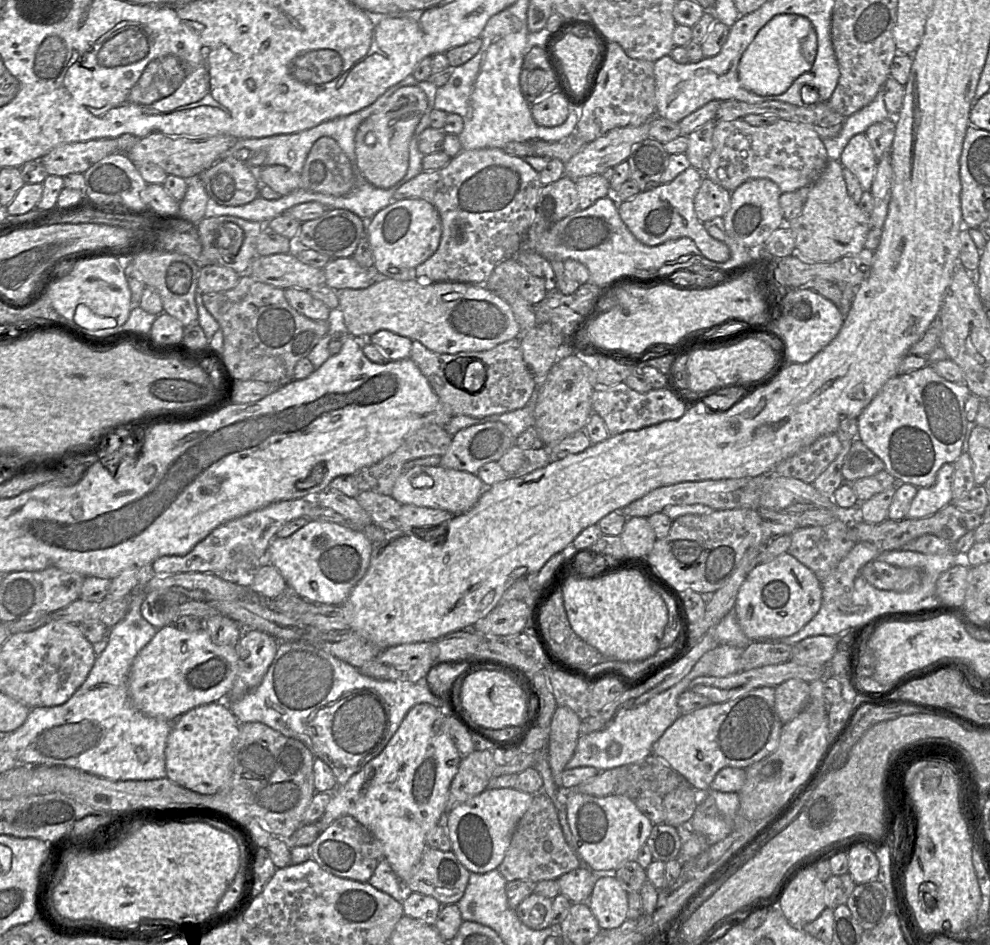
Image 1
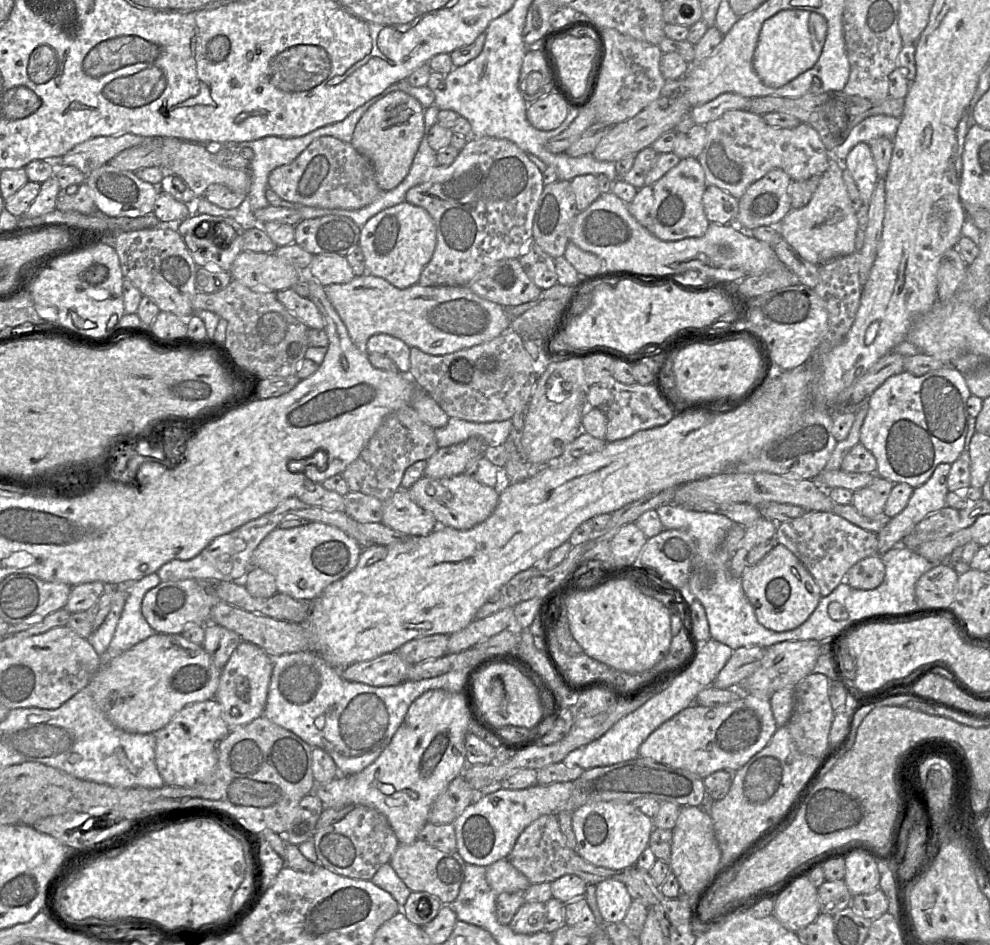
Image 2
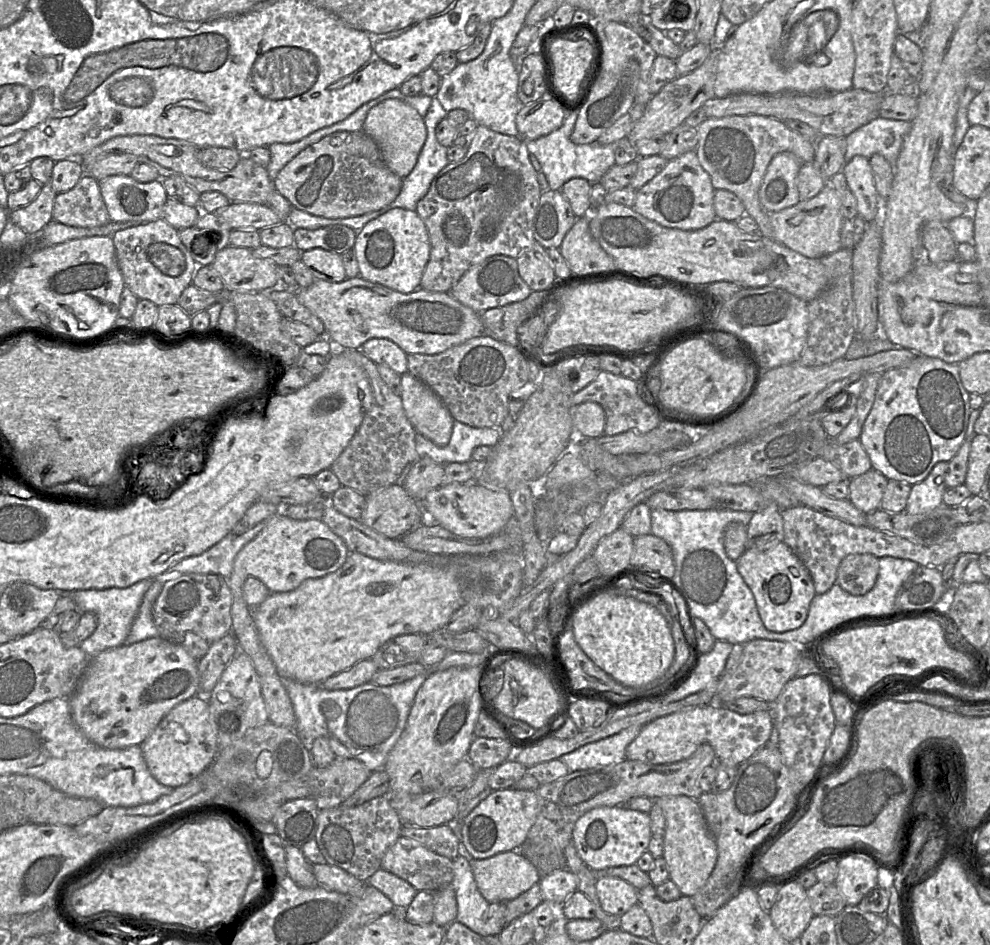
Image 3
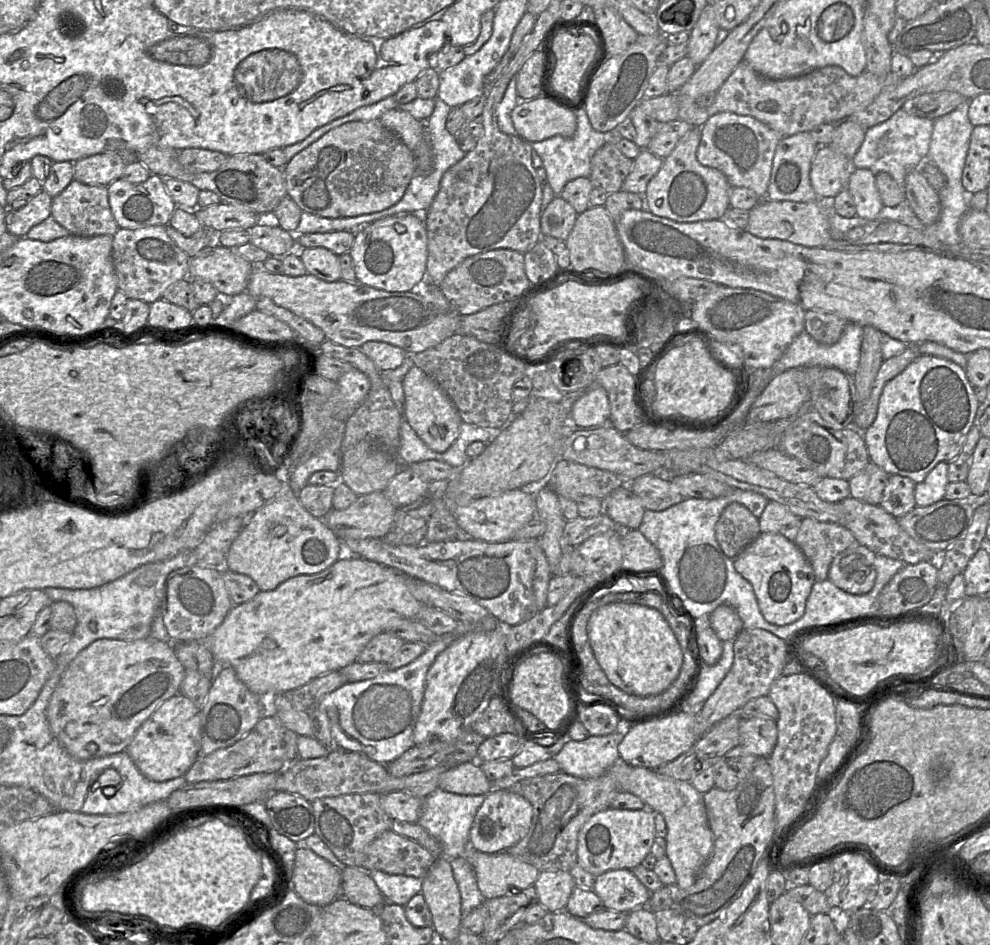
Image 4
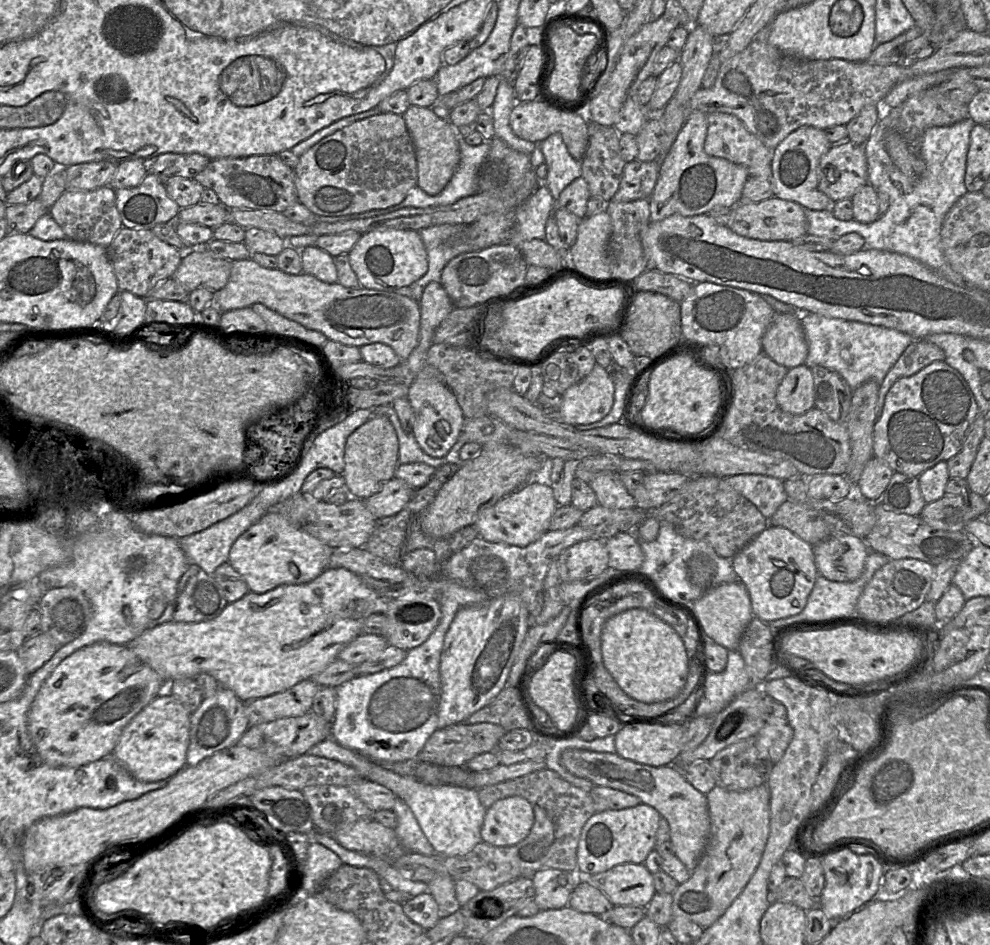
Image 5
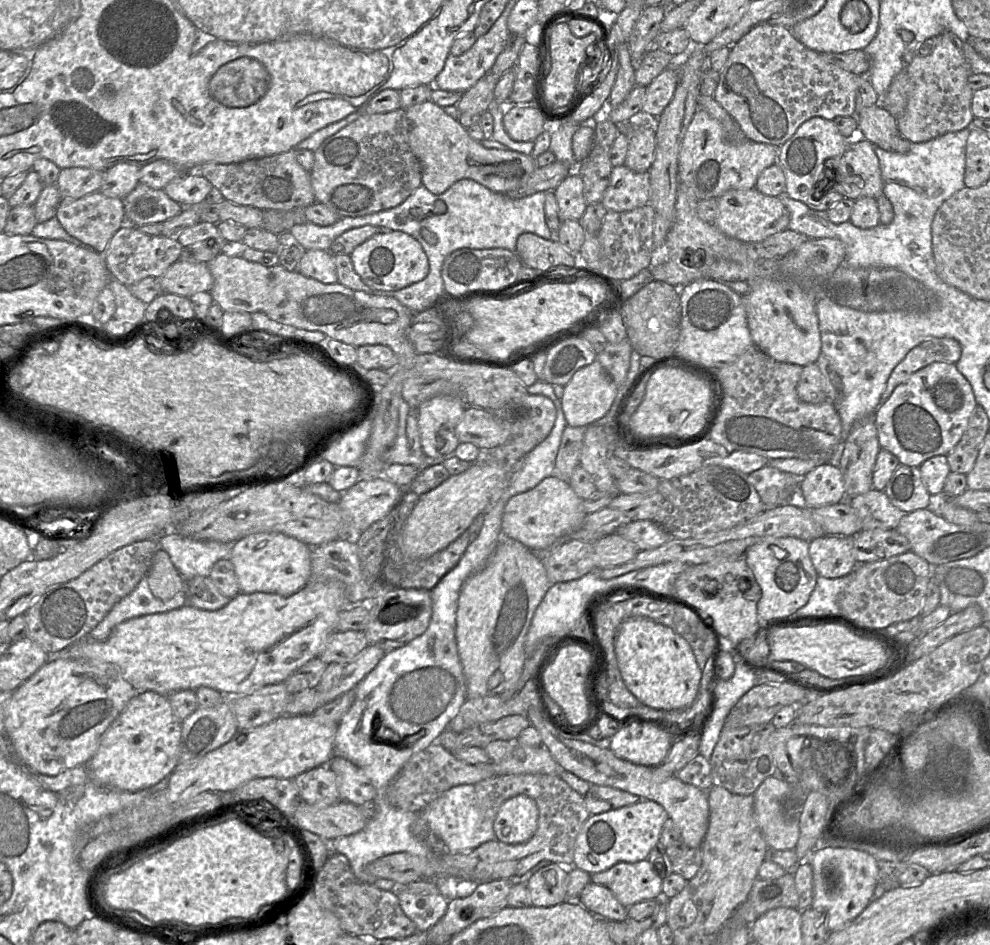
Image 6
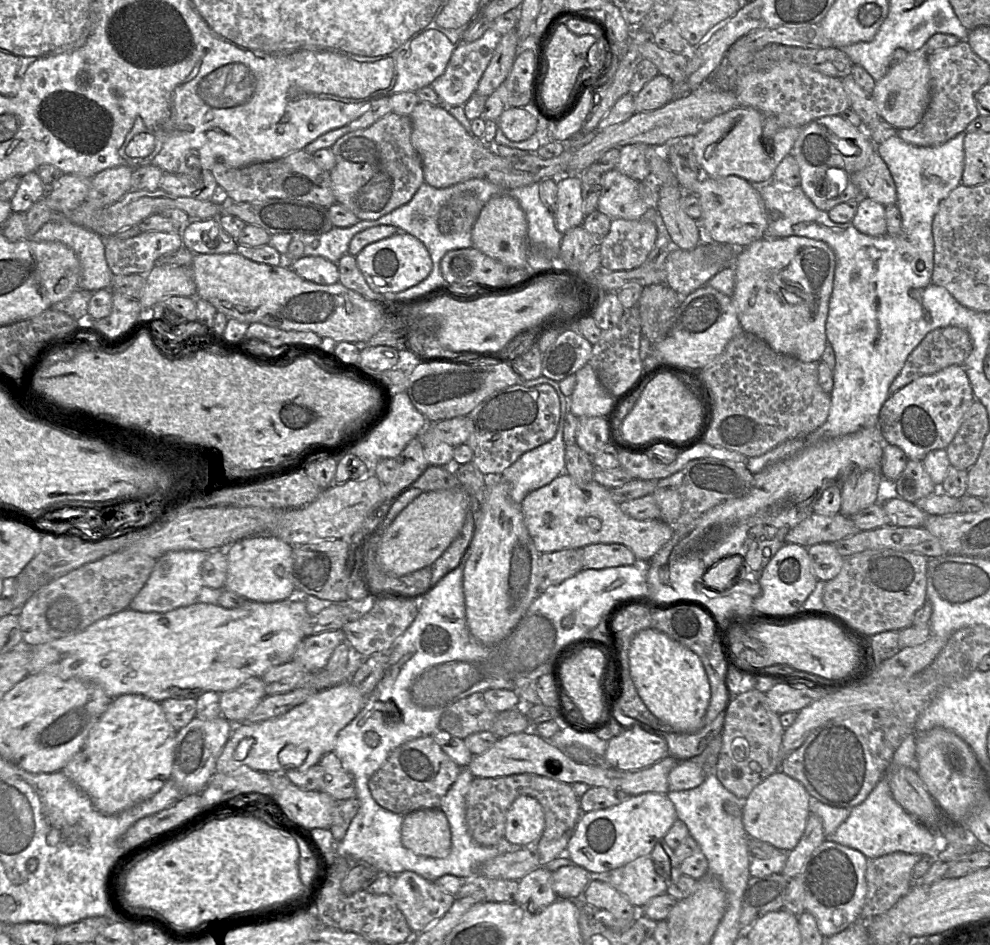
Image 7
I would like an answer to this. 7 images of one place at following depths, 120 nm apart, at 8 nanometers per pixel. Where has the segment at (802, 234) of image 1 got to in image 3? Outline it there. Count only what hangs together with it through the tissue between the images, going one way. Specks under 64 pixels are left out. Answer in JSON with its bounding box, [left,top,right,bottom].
[770,182,844,259]

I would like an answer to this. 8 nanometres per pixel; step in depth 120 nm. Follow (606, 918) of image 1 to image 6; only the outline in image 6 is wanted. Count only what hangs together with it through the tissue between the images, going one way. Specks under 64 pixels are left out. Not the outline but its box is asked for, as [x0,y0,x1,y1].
[591,859,662,908]

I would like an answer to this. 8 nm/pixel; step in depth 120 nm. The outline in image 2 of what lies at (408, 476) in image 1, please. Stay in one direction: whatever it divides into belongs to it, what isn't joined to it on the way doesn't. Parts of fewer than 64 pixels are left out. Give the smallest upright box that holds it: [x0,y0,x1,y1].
[407,474,499,530]

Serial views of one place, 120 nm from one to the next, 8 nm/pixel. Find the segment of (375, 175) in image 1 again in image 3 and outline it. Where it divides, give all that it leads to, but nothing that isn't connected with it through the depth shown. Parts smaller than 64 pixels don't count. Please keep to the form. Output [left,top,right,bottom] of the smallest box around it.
[362,99,427,179]

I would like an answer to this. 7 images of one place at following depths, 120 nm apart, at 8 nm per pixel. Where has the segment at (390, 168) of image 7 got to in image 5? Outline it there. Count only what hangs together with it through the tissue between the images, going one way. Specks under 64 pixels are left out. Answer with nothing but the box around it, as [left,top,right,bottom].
[294,112,418,216]

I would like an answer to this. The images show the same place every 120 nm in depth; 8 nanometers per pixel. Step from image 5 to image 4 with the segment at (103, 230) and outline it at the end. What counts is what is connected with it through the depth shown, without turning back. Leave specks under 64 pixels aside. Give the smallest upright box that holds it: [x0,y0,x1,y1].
[52,180,119,236]

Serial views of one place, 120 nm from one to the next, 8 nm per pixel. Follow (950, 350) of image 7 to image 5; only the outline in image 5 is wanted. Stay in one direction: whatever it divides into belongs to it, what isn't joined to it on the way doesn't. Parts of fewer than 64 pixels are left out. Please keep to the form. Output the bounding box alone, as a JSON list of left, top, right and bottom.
[877,340,944,417]

